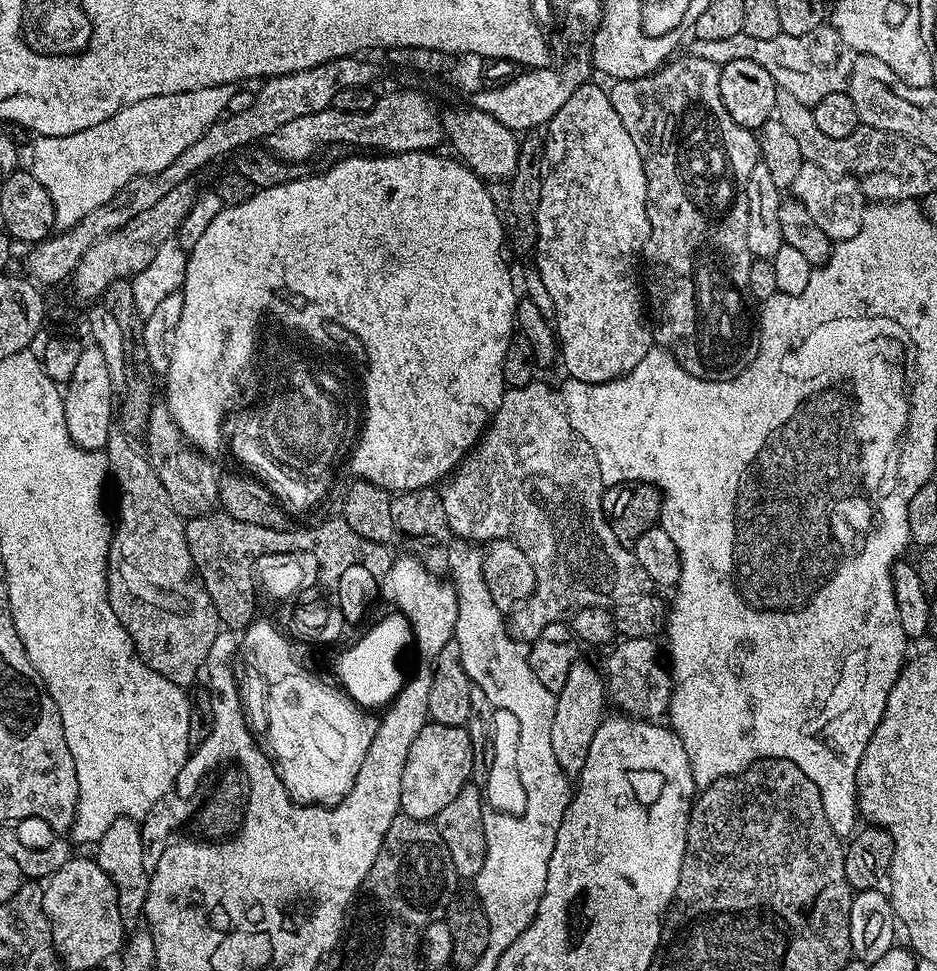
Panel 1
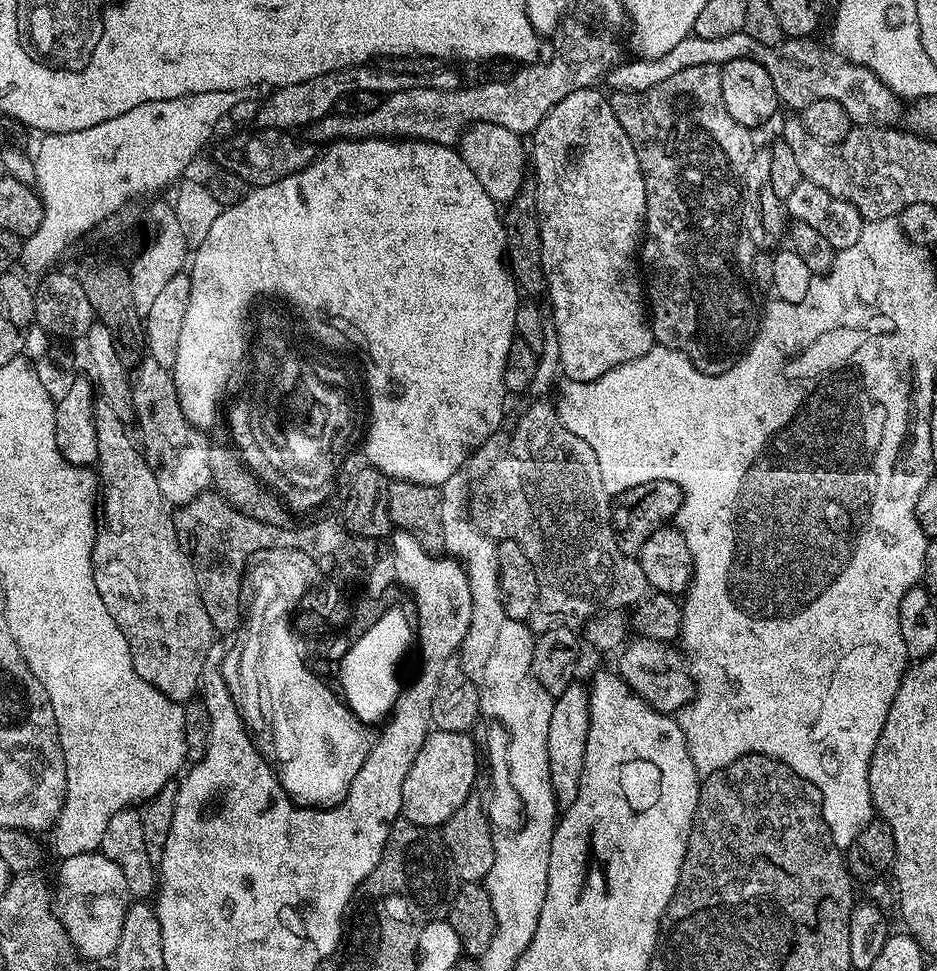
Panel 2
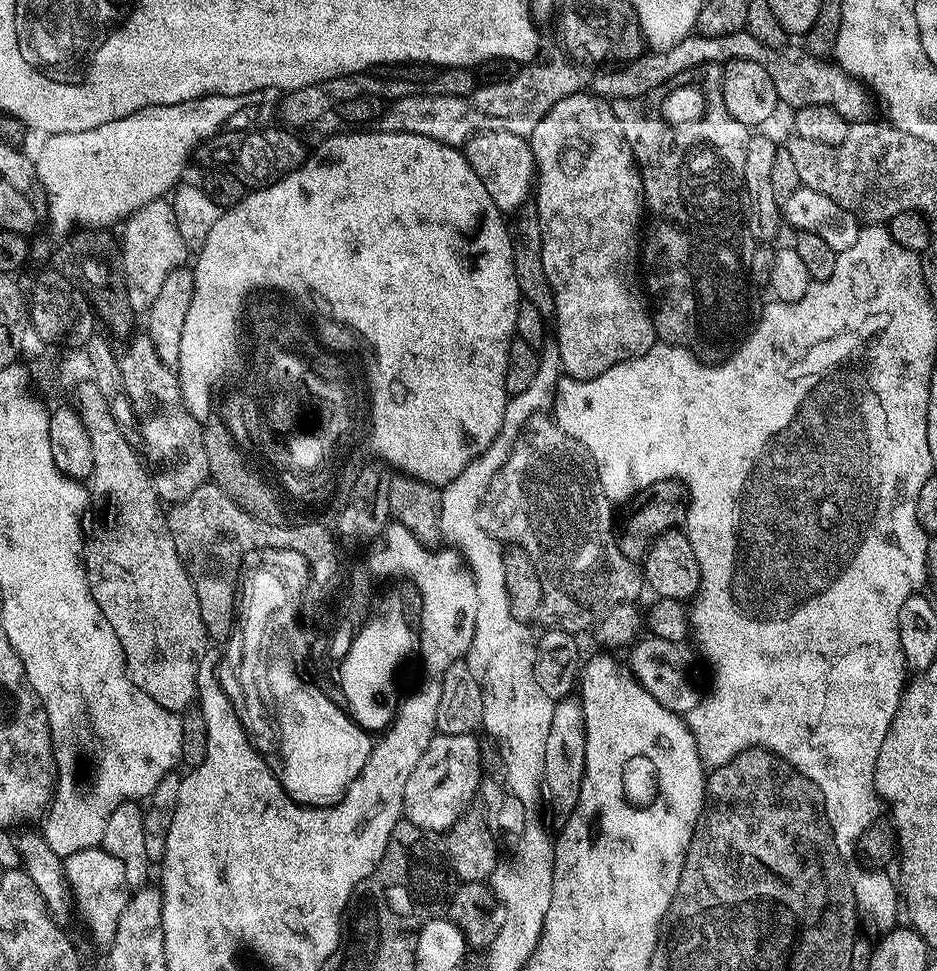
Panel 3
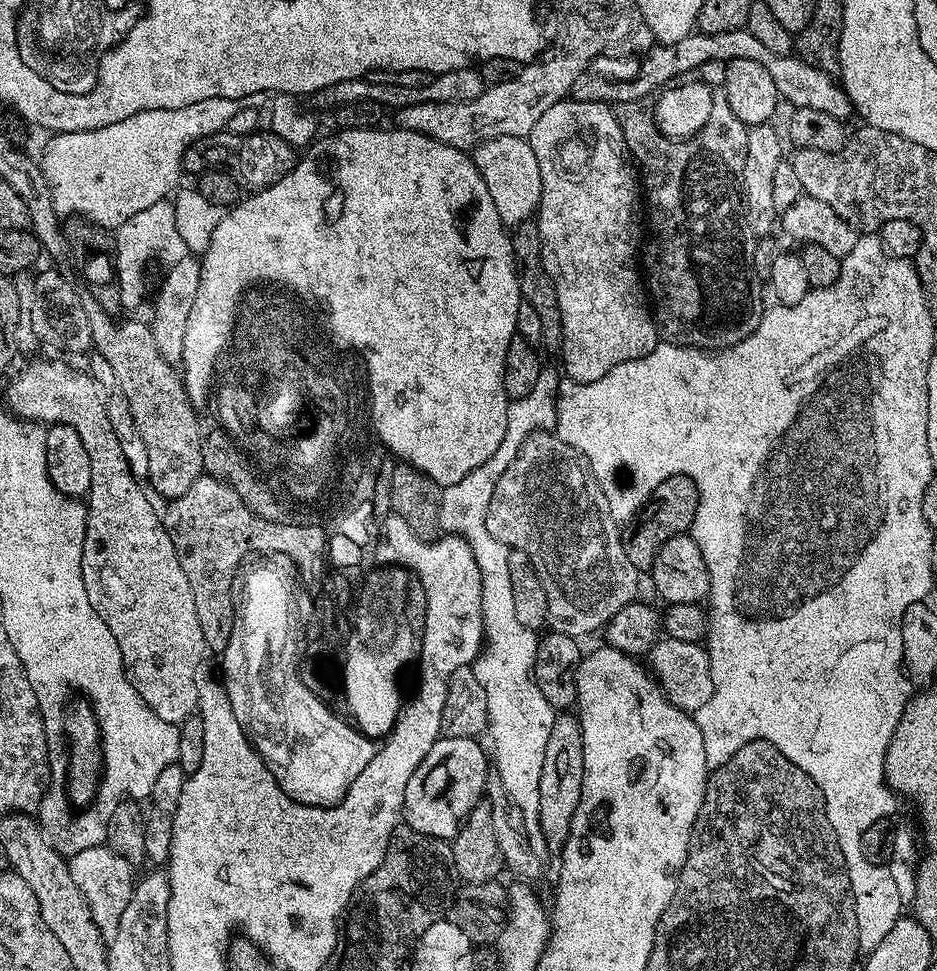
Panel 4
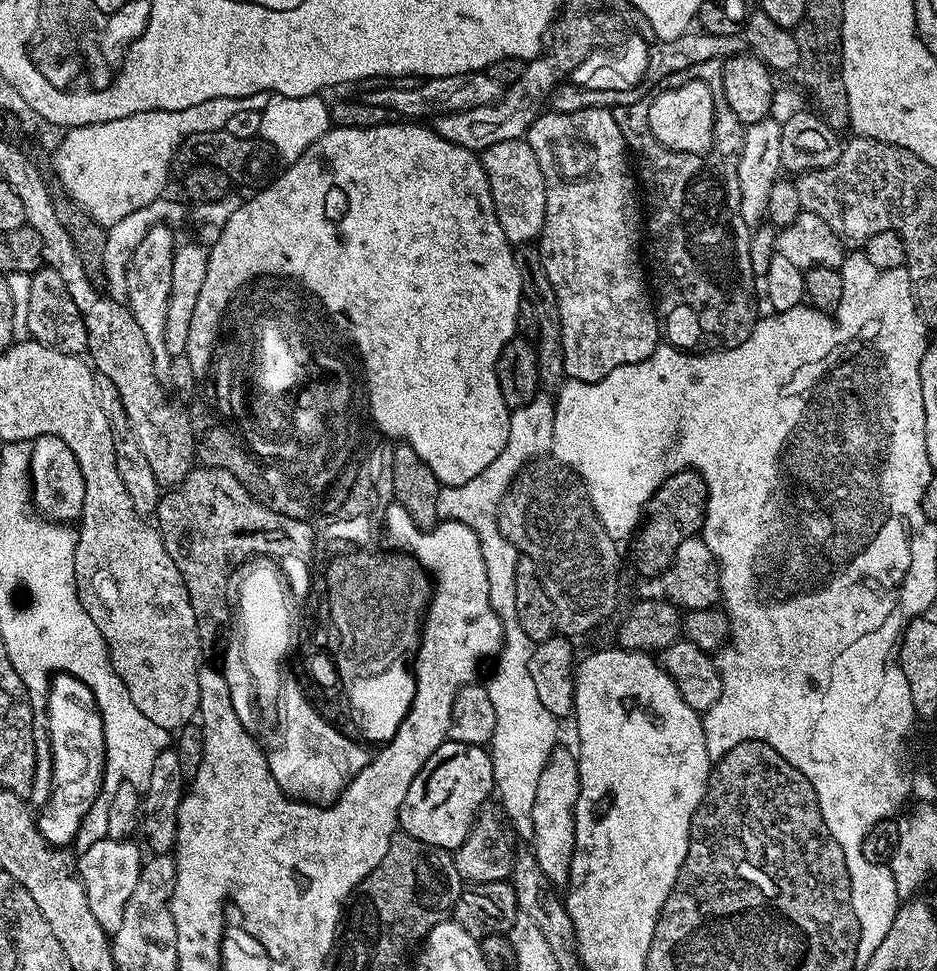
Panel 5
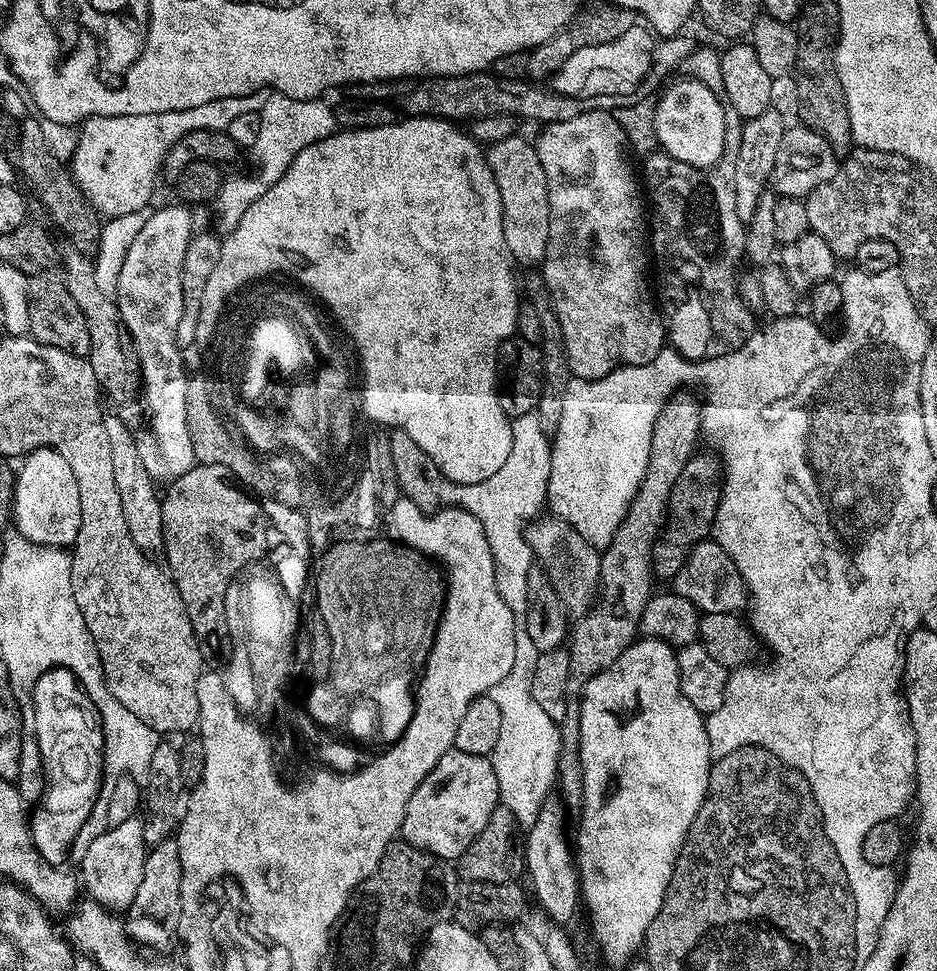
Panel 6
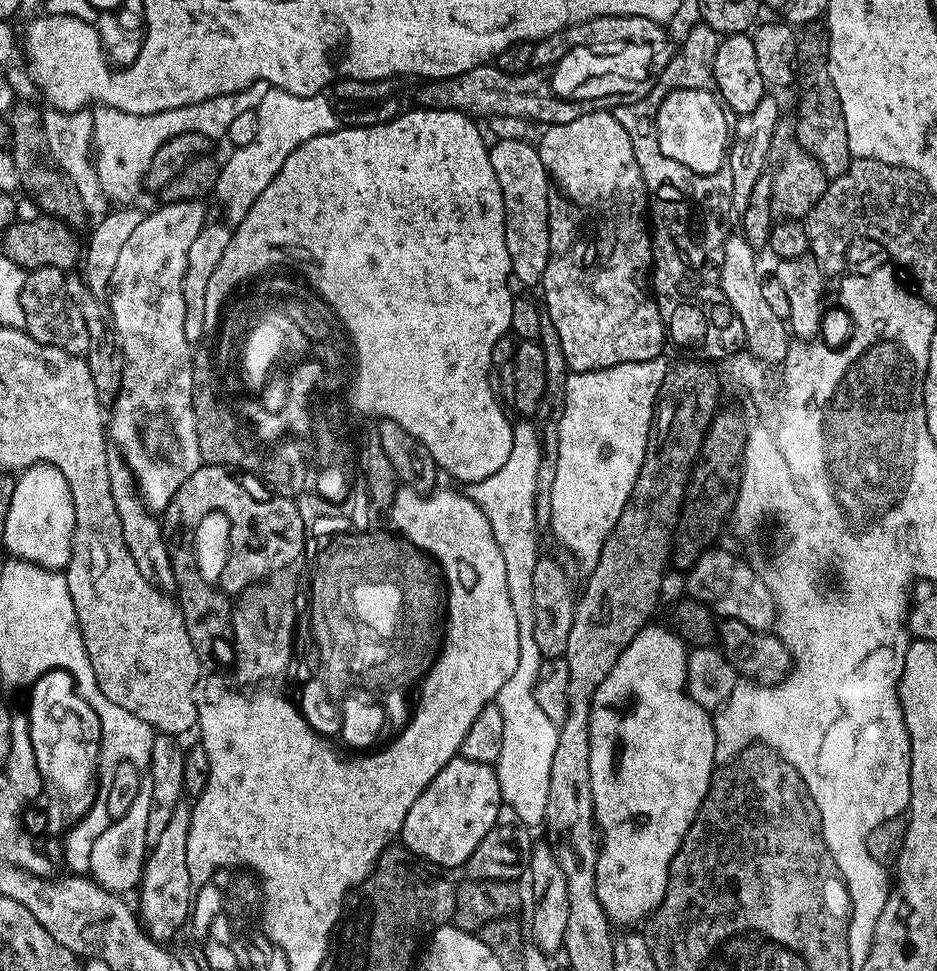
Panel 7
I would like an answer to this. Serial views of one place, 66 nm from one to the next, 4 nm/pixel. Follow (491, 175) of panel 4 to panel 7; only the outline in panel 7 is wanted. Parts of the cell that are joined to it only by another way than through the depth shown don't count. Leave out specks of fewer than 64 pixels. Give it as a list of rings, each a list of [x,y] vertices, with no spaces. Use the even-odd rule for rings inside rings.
[[[524,138],[496,140],[488,153],[490,166],[494,166],[494,174],[498,174],[498,186],[502,186],[504,233],[512,276],[515,283],[517,280],[520,284],[539,285],[550,258],[550,181],[539,147],[526,141]]]

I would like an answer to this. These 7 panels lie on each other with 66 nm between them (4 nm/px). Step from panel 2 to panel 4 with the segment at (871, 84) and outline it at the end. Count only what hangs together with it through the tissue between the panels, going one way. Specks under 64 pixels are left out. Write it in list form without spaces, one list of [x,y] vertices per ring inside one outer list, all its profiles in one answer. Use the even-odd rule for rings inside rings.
[[[745,27],[738,30],[726,30],[726,34],[706,34],[696,30],[692,35],[682,38],[682,42],[657,43],[643,53],[638,74],[632,80],[610,80],[599,75],[592,78],[588,76],[574,82],[570,96],[574,100],[602,102],[609,106],[631,100],[648,100],[651,92],[659,93],[665,86],[695,73],[696,68],[702,66],[703,63],[711,60],[727,62],[734,58],[750,58],[750,62],[762,62],[762,66],[770,70],[770,78],[774,78],[774,86],[780,98],[789,100],[796,109],[822,110],[822,114],[830,114],[841,122],[847,121],[848,115],[850,117],[853,115],[854,109],[848,93],[839,83],[834,84],[827,73],[819,71],[796,54],[775,56],[770,50],[766,50],[766,47],[762,46]]]

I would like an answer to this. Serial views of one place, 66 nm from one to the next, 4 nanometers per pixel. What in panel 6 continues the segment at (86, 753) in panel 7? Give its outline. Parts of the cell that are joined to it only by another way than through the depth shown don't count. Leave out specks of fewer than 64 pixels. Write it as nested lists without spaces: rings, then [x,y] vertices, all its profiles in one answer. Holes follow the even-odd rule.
[[[58,666],[44,671],[30,694],[34,711],[35,736],[38,744],[39,761],[45,781],[44,793],[29,817],[29,832],[35,848],[51,865],[65,865],[82,823],[90,816],[98,792],[104,786],[104,727],[93,697],[81,688],[76,676],[66,667]]]

